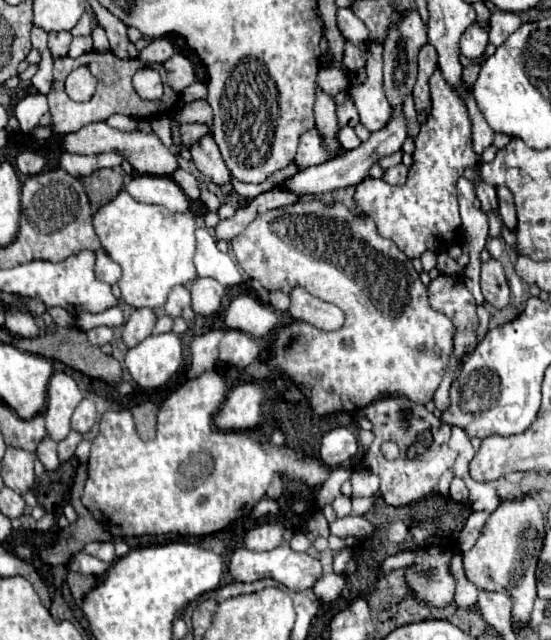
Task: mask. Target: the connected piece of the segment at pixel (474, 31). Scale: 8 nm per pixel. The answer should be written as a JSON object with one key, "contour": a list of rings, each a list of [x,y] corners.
{"contour":[[[472,24],[460,38],[460,52],[466,58],[478,58],[484,54],[484,48],[488,44],[488,34],[478,24]]]}

